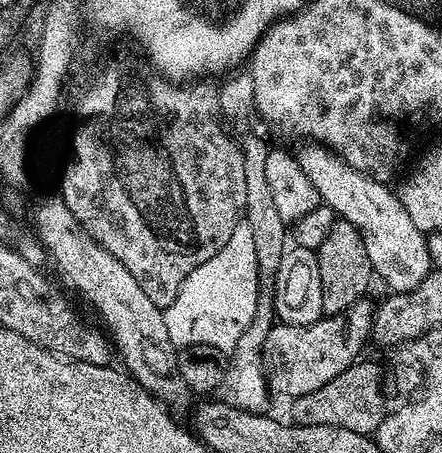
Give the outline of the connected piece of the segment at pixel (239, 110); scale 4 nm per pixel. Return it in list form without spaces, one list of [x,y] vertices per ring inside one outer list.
[[[249,72],[232,73],[218,83],[219,112],[226,129],[230,131],[239,145],[241,156],[245,160],[245,224],[253,232],[253,252],[257,252],[259,261],[259,303],[253,316],[253,324],[245,328],[241,340],[229,351],[227,371],[221,380],[217,394],[222,402],[233,408],[241,408],[245,412],[262,414],[268,408],[267,377],[263,371],[263,344],[265,336],[269,336],[271,327],[276,321],[273,309],[272,291],[275,289],[277,268],[281,268],[281,260],[289,246],[289,226],[281,220],[277,213],[275,201],[267,177],[265,177],[265,156],[269,149],[266,137],[262,138],[257,131],[251,130],[251,125],[257,122],[255,101],[253,100],[253,76]]]

